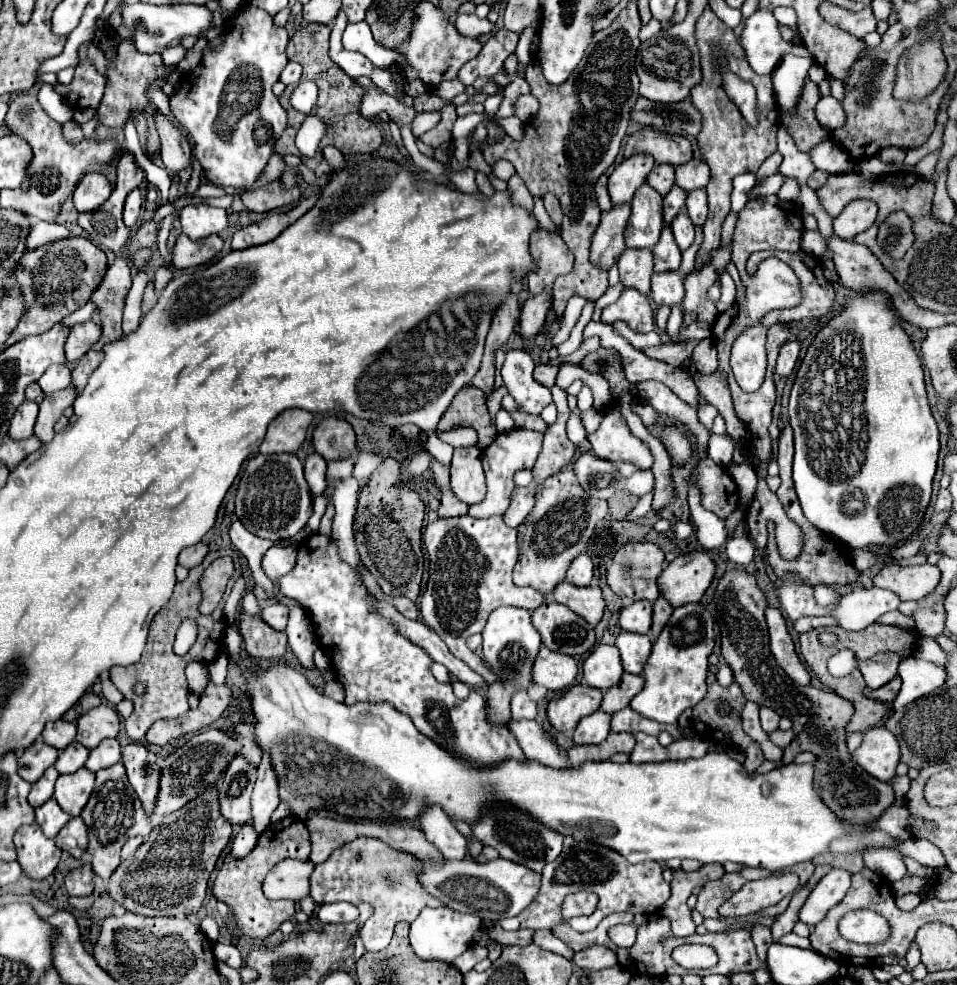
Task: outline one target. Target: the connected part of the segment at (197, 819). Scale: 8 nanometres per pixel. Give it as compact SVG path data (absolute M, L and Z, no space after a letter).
M208 789L194 805L186 805L186 809L164 817L138 851L118 865L108 881L108 895L124 909L148 917L192 915L202 907L208 877L230 835L232 829L220 817L218 797Z

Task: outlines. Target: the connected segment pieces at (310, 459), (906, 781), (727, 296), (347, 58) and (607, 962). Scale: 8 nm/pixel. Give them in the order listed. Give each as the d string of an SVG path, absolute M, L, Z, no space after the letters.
M312 453L306 457L304 473L306 473L306 481L310 485L310 491L314 495L324 493L324 489L326 489L326 459L320 453Z
M904 775L904 777L894 777L894 779L890 781L890 785L892 785L892 789L894 789L896 799L904 799L906 793L908 793L908 787L910 787L910 777L908 777L908 775Z
M722 275L720 287L722 287L722 295L720 295L720 301L716 303L716 309L718 309L718 311L726 311L726 309L734 303L736 285L734 285L734 281L732 281L730 275Z
M340 11L338 17L332 23L332 35L330 35L330 59L334 63L338 63L346 75L350 75L352 79L366 75L366 77L376 77L378 71L372 67L372 63L358 51L346 51L342 45L342 33L346 29L348 21L346 15Z
M588 947L584 951L578 951L574 955L574 965L582 967L582 969L606 969L606 967L614 967L618 965L616 953L608 947Z

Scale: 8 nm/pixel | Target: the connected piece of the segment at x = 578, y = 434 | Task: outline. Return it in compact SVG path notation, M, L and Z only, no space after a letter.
M576 408L574 411L571 411L567 422L567 424L569 424L568 436L570 440L577 446L587 437L580 419L580 413L581 411L578 408Z

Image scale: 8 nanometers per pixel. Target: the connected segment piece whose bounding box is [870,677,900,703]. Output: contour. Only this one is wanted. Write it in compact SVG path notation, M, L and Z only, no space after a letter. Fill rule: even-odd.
M894 677L886 687L876 689L876 691L870 691L870 697L872 697L872 699L878 699L878 701L882 701L882 703L886 703L886 701L892 703L892 701L896 699L898 691L900 691L900 677Z

